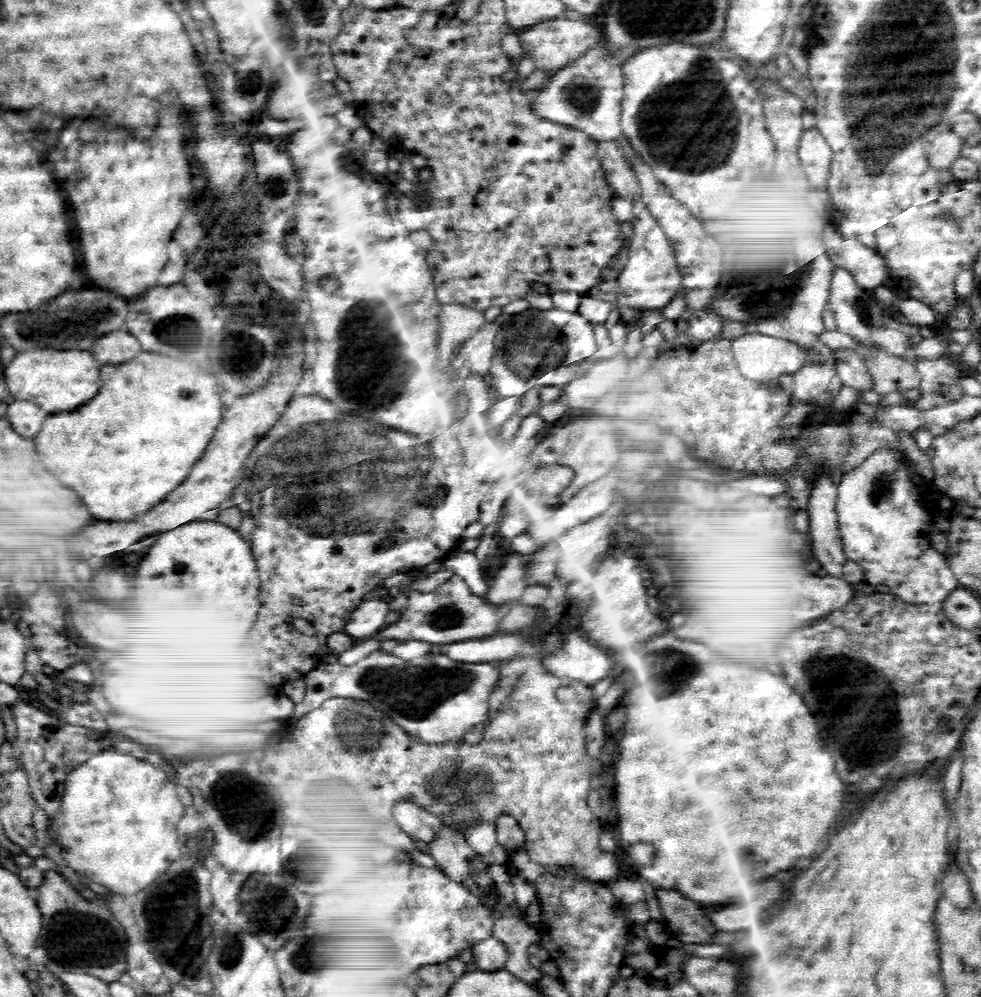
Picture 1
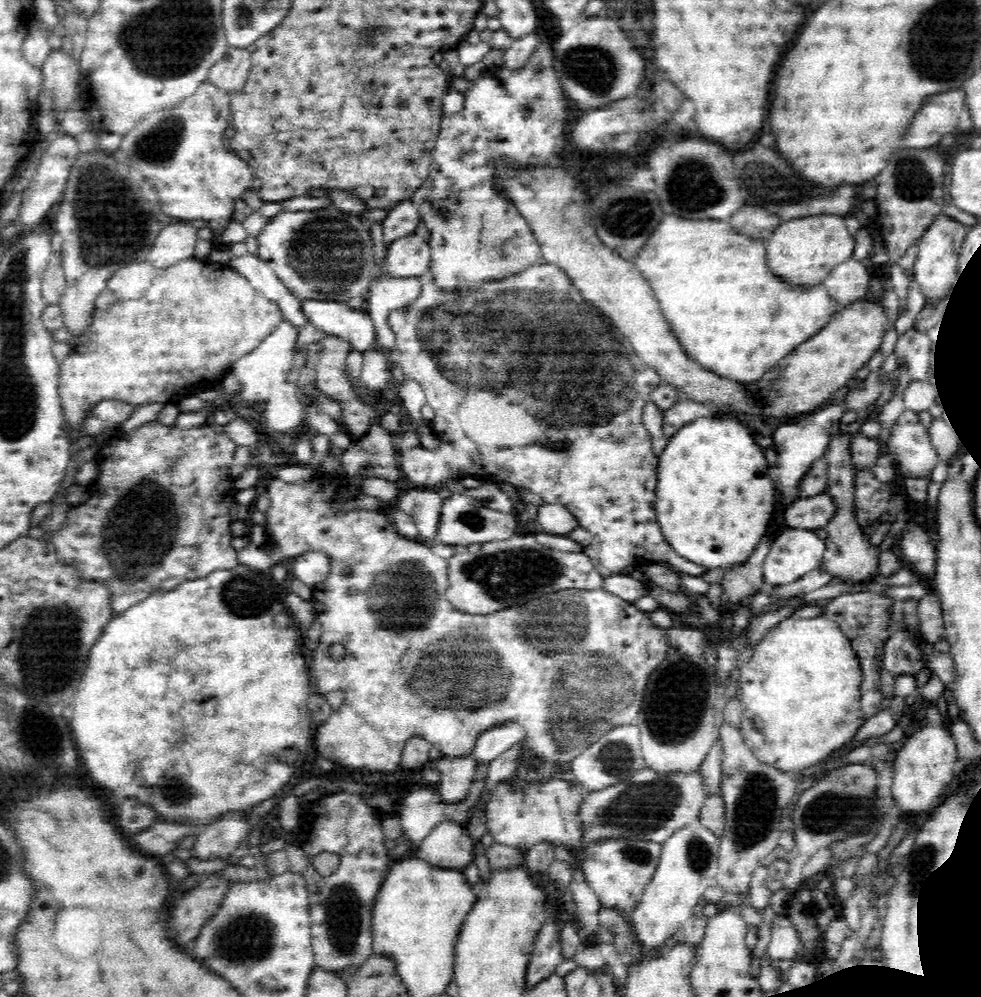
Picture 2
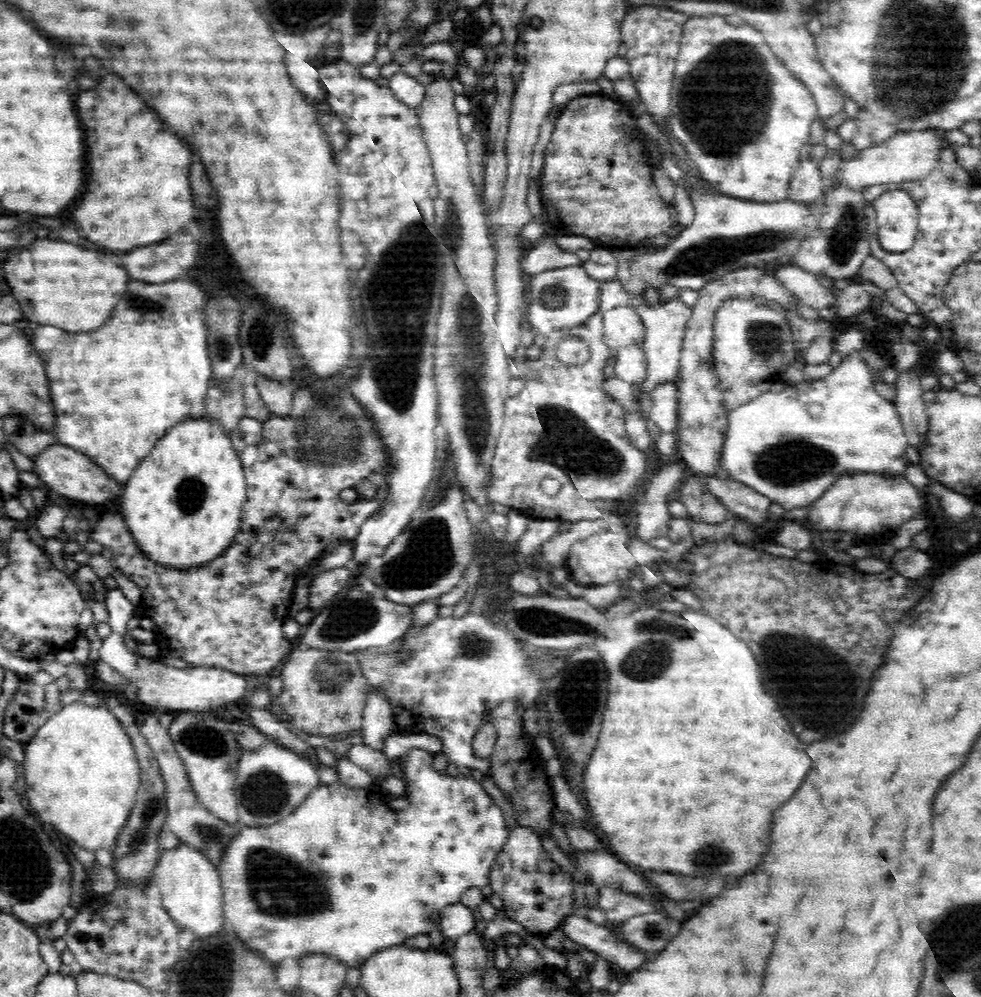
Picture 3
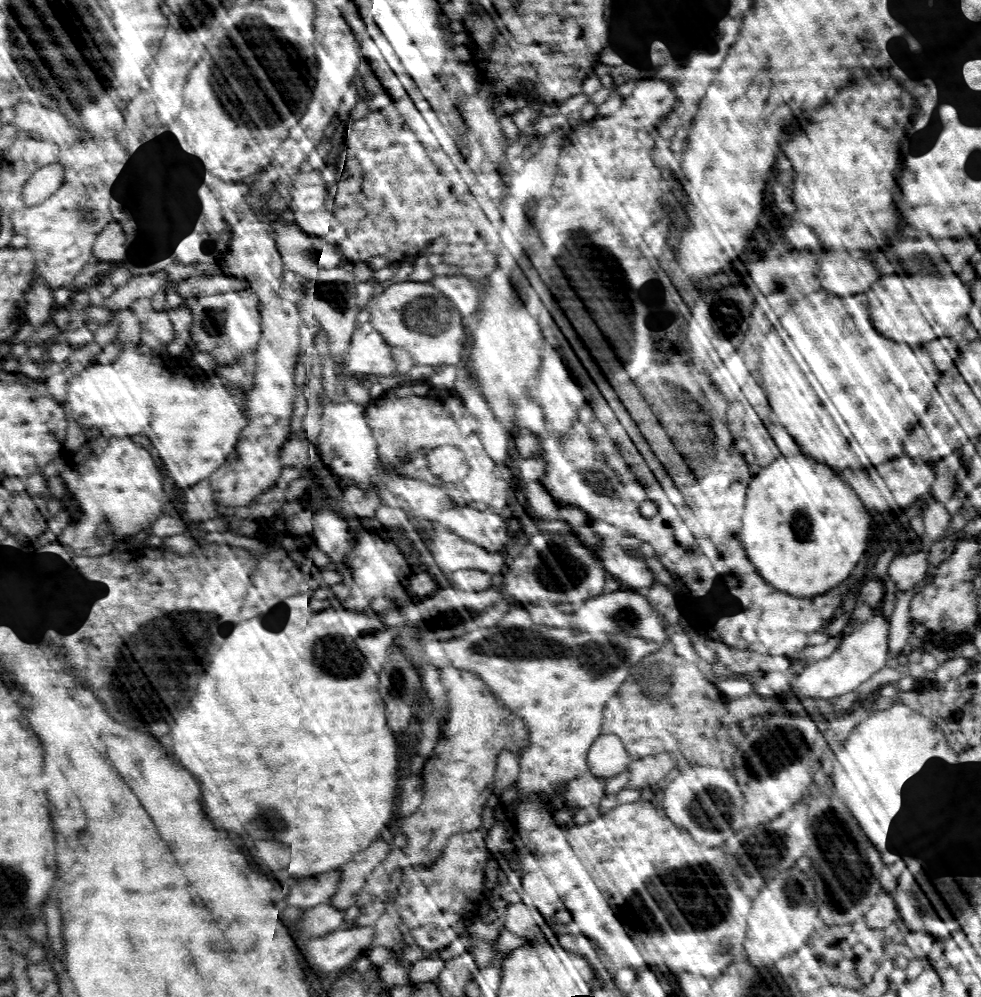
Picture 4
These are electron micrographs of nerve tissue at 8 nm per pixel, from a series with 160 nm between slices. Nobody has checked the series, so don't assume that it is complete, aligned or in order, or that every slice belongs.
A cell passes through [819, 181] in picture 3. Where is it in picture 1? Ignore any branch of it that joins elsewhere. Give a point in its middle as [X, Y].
[790, 283]

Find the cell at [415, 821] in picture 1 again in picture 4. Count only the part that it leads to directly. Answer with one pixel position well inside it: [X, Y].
[606, 757]

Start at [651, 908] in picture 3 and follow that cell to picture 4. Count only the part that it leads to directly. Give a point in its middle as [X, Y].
[458, 780]

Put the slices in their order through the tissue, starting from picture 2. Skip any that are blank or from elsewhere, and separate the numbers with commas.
2, 1, 4, 3

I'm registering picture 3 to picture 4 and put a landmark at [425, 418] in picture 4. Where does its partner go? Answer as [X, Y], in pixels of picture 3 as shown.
[550, 397]

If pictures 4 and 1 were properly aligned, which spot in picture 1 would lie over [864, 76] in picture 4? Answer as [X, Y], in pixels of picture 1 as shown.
[93, 140]

